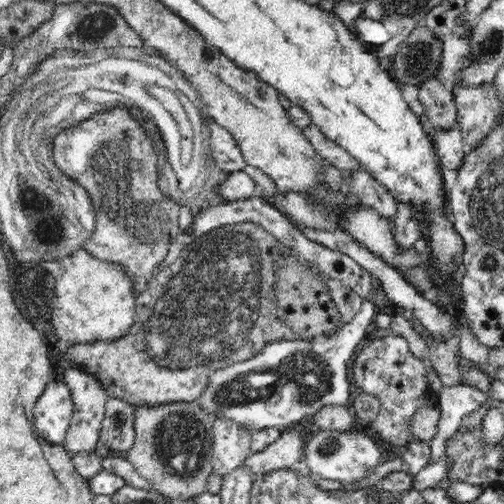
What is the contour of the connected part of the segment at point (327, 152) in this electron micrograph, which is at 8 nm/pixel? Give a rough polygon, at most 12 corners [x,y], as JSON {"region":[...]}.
{"region":[[310,122],[301,131],[322,160],[342,171],[360,165]]}

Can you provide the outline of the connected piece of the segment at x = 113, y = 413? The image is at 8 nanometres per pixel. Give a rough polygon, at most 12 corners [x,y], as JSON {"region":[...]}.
{"region":[[109,399],[101,443],[127,453],[136,444],[137,409]]}

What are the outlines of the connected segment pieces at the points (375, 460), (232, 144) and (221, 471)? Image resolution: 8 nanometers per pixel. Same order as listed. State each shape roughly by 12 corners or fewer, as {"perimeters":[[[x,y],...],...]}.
{"perimeters":[[[316,429],[304,446],[315,477],[364,479],[384,462],[380,442]],[[211,117],[211,155],[233,172],[247,162],[234,135]],[[215,419],[213,473],[223,479],[251,456],[252,434]]]}

